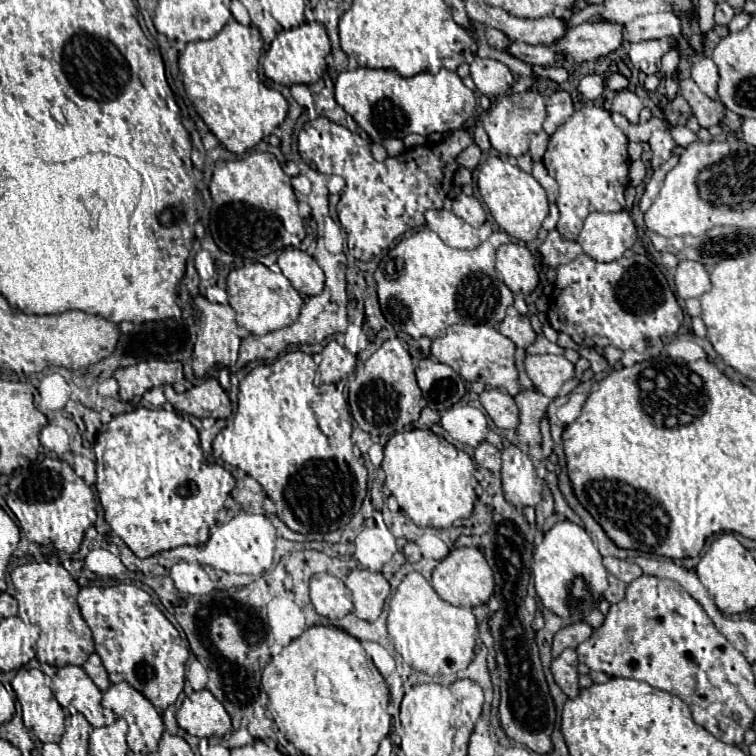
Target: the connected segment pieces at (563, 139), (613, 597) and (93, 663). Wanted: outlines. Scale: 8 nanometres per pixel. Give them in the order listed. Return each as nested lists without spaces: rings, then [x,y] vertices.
[[[584,105],[550,135],[544,165],[560,185],[560,195],[556,201],[560,221],[556,229],[564,239],[576,241],[582,223],[590,213],[624,209],[624,191],[628,187],[630,169],[626,145],[628,139],[612,123],[610,113],[596,105]]]
[[[614,575],[608,577],[608,589],[604,591],[604,599],[612,605],[612,603],[618,603],[622,601],[626,595],[626,583],[622,583],[620,579],[616,579]]]
[[[92,653],[88,657],[88,661],[84,663],[84,671],[90,675],[90,679],[98,685],[100,691],[106,691],[110,687],[110,679],[108,679],[108,673],[100,661],[100,657],[96,653]]]

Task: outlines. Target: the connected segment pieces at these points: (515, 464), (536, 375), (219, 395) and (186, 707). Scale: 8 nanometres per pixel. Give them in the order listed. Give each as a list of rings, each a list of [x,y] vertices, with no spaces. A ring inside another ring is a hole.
[[[508,445],[502,451],[502,487],[506,501],[524,509],[526,505],[536,505],[540,501],[540,479],[536,477],[536,467],[530,457],[522,453],[516,445]]]
[[[526,355],[524,367],[546,397],[556,397],[562,385],[574,377],[574,365],[564,355]]]
[[[206,379],[202,385],[192,387],[188,393],[188,407],[186,413],[194,417],[214,417],[214,419],[228,419],[232,415],[232,405],[226,391],[220,387],[216,379]]]
[[[208,689],[184,697],[176,721],[186,733],[196,737],[226,737],[232,731],[226,709]]]

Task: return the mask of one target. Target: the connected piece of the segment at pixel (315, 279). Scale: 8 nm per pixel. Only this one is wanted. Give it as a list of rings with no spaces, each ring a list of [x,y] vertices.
[[[284,249],[278,257],[278,267],[288,277],[292,287],[302,295],[320,295],[324,289],[324,271],[320,265],[300,249]]]

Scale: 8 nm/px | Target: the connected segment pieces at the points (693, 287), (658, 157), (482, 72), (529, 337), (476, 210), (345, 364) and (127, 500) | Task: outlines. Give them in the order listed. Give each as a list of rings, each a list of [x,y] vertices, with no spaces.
[[[680,261],[674,273],[676,293],[682,299],[700,297],[710,289],[710,277],[702,263],[696,261]]]
[[[654,131],[652,133],[652,137],[650,137],[650,147],[652,147],[652,167],[654,169],[658,169],[664,161],[668,161],[670,159],[670,155],[672,155],[672,149],[674,149],[674,139],[670,137],[670,133],[666,133],[666,131]]]
[[[478,55],[470,63],[470,77],[472,77],[478,93],[482,93],[486,97],[502,95],[514,83],[514,77],[504,63],[496,61],[496,59],[482,59]]]
[[[526,315],[506,317],[500,323],[500,333],[504,337],[508,337],[510,341],[514,341],[516,347],[524,347],[524,349],[536,339],[536,333],[534,333],[534,329],[530,325],[530,319]]]
[[[458,195],[454,199],[452,213],[456,217],[464,219],[466,223],[470,223],[472,227],[480,227],[486,221],[486,211],[482,209],[480,201],[476,197],[468,197],[468,195]]]
[[[330,341],[322,349],[322,363],[318,365],[320,379],[322,383],[340,383],[342,379],[348,377],[348,373],[354,371],[356,367],[356,357],[350,355],[342,345],[336,341]]]
[[[138,407],[132,413],[112,417],[106,431],[98,435],[94,453],[98,475],[96,489],[106,513],[106,523],[138,557],[150,557],[180,545],[206,543],[210,527],[216,523],[218,513],[224,509],[226,497],[236,485],[230,471],[220,465],[210,465],[204,459],[198,431],[176,411]]]

